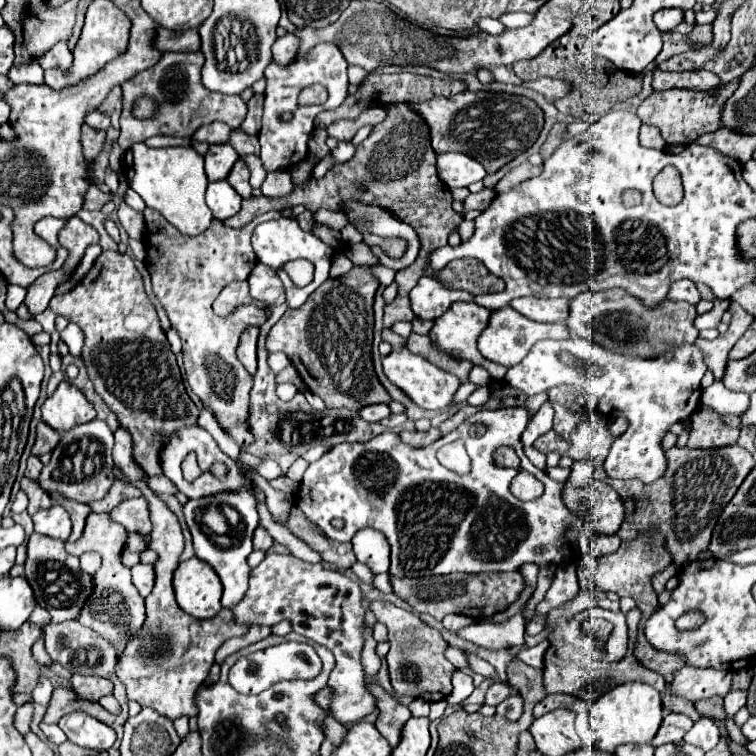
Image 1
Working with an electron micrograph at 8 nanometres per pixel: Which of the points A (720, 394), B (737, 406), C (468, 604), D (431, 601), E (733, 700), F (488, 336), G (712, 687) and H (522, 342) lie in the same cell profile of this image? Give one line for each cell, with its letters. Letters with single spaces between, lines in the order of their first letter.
A B
C D
E
F H
G

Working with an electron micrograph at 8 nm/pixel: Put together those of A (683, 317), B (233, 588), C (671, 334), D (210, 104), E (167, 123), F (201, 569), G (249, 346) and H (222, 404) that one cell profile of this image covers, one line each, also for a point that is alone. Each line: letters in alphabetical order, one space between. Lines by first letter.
A C
B
D E
F
G
H

